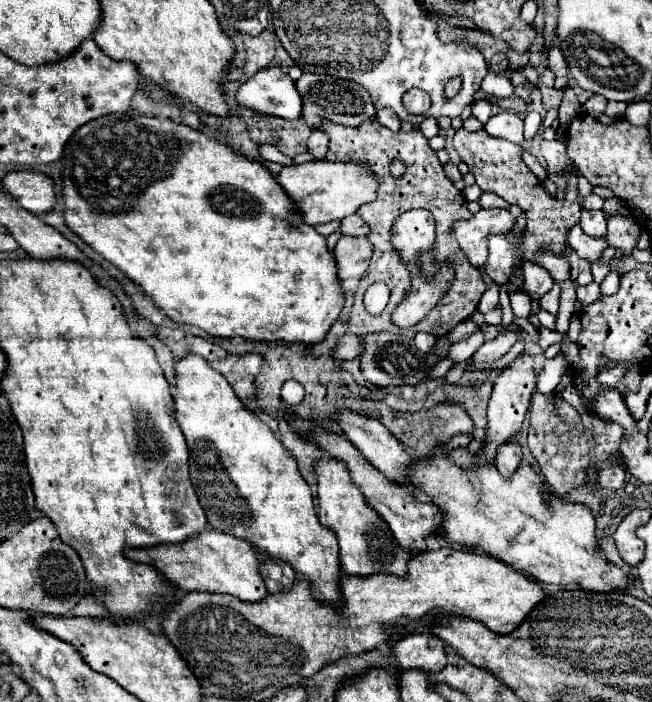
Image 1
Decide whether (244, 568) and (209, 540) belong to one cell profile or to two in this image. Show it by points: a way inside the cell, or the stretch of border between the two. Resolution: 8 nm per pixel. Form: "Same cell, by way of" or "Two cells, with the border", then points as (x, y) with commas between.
Same cell, by way of (230, 556)

